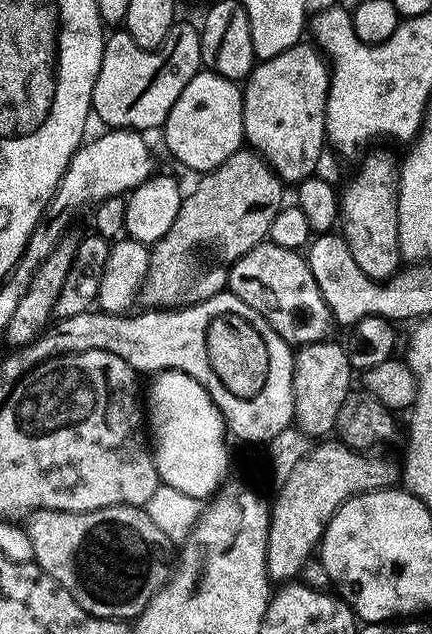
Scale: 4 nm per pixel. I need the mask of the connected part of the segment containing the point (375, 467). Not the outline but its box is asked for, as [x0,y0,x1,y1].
[268,442,403,582]

